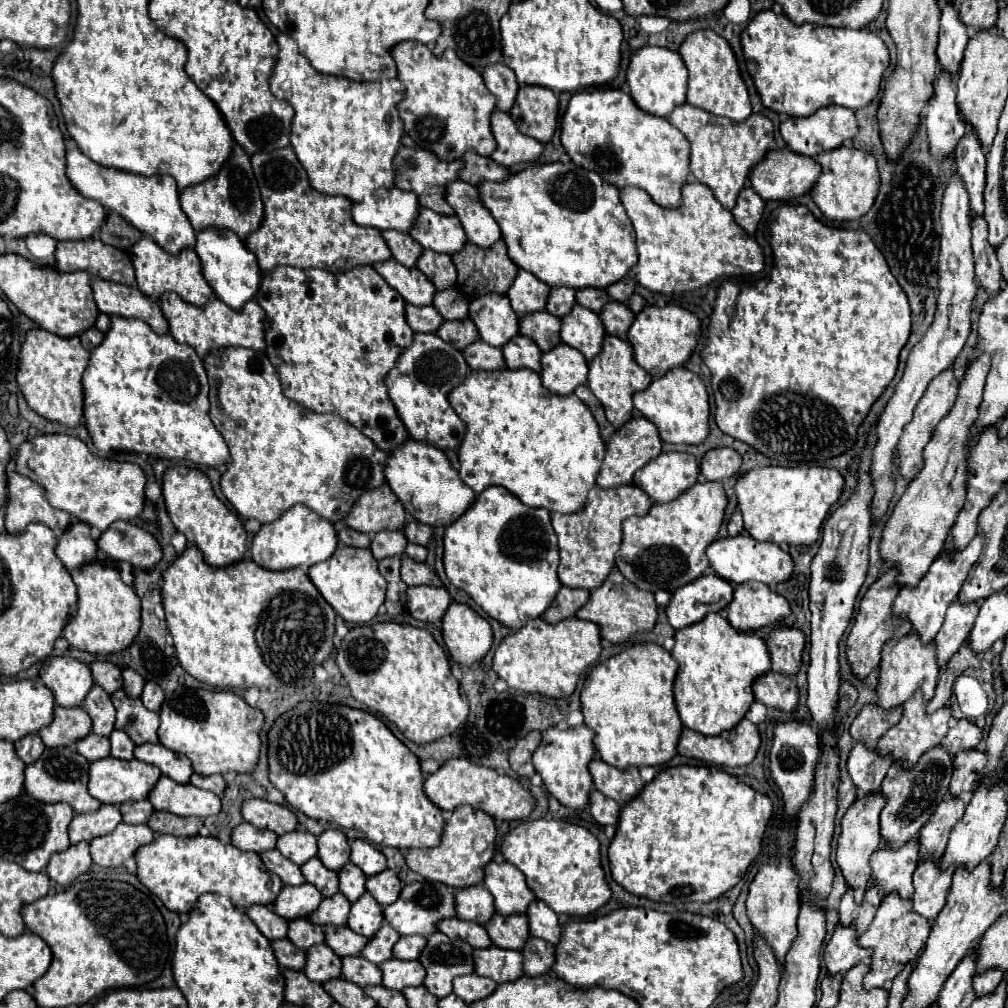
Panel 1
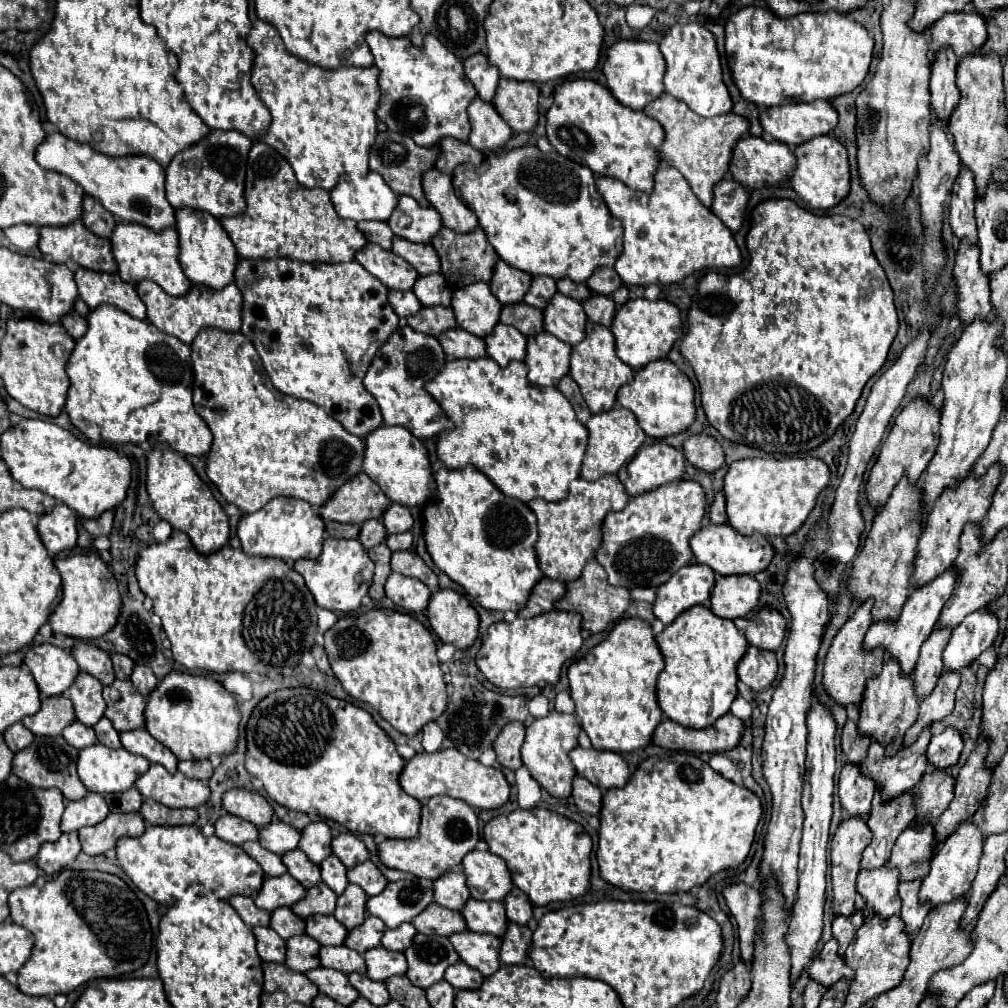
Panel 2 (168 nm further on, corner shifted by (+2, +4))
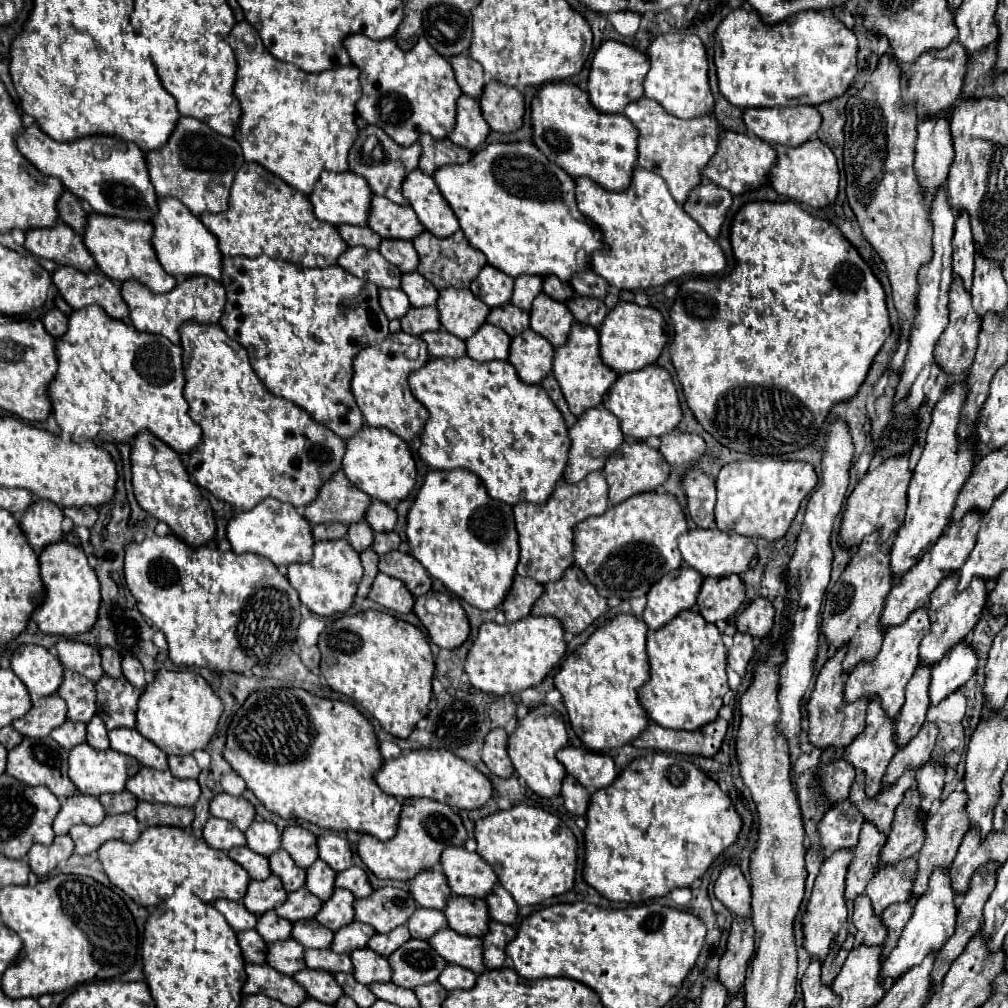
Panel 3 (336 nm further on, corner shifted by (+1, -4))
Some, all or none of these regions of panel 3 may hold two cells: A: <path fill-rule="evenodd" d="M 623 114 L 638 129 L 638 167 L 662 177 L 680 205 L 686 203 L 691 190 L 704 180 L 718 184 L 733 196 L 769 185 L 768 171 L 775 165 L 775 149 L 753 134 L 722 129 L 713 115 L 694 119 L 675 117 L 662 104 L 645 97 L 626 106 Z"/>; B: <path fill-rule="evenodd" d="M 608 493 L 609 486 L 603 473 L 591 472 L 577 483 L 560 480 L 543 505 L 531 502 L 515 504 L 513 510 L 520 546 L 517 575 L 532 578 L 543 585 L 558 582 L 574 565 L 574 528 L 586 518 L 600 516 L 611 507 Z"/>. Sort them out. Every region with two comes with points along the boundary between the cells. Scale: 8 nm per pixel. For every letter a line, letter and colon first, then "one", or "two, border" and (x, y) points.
A: two, border (725, 130), (719, 137), (715, 152), (701, 172), (704, 179)
B: one

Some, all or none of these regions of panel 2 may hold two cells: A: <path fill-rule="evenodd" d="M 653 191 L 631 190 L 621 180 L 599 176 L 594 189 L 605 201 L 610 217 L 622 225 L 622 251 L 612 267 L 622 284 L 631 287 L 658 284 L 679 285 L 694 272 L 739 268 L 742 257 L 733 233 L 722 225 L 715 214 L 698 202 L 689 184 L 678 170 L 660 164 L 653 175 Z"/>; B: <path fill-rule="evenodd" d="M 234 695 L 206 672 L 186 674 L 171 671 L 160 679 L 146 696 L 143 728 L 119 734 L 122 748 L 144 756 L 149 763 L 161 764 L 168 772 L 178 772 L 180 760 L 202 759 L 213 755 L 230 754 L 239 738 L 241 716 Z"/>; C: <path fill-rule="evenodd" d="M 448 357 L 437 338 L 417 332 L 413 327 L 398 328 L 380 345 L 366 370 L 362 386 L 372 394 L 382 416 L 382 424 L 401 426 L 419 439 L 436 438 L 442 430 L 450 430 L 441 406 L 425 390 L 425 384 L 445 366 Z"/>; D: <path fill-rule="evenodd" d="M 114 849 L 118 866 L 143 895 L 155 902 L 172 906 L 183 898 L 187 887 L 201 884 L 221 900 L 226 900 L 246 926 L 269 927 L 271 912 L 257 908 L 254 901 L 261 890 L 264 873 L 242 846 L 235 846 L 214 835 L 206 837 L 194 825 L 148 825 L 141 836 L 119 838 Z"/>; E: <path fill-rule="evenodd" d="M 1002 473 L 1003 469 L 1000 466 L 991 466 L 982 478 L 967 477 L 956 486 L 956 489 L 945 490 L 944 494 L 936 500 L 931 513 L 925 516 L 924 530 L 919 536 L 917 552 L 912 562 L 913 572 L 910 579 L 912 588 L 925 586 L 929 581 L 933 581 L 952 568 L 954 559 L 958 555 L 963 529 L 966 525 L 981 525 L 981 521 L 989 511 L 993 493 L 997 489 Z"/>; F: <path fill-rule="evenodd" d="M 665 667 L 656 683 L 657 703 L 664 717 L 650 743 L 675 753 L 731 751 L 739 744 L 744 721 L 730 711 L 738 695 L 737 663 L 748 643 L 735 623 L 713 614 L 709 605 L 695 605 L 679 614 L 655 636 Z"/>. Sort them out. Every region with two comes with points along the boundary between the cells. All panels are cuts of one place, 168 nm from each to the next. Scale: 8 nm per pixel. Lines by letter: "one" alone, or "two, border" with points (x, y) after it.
A: one
B: two, border (143, 727), (161, 742), (179, 760)
C: one
D: two, border (254, 898), (248, 895), (233, 894), (226, 901)
E: one
F: two, border (729, 711), (722, 714), (714, 722), (700, 728), (682, 725), (669, 717), (664, 717)

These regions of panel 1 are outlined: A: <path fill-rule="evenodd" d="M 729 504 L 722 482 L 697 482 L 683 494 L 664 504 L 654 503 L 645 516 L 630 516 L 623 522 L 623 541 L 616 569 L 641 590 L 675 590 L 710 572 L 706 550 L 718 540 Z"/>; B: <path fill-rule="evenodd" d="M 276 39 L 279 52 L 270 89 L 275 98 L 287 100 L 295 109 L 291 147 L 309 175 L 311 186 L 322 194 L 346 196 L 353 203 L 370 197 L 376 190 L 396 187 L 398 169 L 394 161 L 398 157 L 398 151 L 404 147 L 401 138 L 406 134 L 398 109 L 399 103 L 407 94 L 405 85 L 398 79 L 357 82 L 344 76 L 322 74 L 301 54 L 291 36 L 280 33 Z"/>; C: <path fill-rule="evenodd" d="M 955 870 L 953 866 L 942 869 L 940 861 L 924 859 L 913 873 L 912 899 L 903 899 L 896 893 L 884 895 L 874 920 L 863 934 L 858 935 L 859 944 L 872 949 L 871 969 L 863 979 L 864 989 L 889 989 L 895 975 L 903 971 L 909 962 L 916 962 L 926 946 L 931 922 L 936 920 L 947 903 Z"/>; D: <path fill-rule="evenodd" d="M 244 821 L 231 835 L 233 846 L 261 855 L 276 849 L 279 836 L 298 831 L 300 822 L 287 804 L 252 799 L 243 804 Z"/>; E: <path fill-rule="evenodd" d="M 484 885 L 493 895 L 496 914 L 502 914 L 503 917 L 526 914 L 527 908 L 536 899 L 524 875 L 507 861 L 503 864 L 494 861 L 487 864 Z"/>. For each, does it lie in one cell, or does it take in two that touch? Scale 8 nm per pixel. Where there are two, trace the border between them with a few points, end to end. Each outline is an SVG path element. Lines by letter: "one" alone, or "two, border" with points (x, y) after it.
A: one
B: one
C: two, border (912, 899), (912, 907), (930, 922)
D: two, border (243, 821), (247, 821), (256, 827), (271, 829), (279, 835)
E: one

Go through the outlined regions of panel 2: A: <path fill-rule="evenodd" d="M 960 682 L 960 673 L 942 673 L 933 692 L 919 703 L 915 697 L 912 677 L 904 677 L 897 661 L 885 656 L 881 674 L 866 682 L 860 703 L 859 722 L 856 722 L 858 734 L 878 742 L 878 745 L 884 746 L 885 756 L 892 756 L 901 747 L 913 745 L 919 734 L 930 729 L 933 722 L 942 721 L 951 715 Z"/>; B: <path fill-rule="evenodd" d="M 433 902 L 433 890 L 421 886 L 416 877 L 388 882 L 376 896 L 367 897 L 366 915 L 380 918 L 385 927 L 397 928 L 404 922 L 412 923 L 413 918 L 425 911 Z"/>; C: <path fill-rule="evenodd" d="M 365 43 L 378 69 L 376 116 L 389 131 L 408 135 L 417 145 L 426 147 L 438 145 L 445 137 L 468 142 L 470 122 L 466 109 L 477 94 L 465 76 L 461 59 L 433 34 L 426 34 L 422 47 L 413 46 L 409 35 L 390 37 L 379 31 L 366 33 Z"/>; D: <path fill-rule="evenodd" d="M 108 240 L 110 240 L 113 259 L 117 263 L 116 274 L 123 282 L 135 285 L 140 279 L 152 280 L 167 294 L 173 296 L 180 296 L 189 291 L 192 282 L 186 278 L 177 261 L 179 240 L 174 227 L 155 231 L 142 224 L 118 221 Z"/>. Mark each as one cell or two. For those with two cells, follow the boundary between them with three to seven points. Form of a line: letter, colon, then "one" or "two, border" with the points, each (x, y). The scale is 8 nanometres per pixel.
A: two, border (920, 703), (915, 720), (901, 738), (902, 746)
B: one
C: one
D: one

